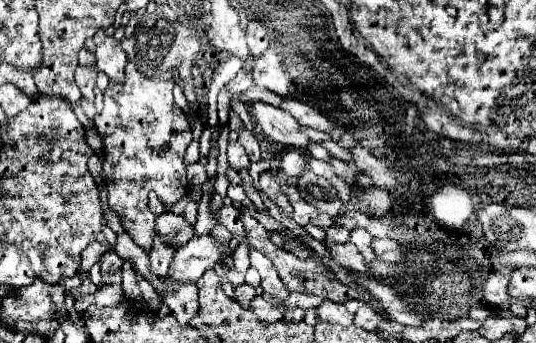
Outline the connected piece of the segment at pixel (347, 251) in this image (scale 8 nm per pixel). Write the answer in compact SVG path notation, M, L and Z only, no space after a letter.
M352 243L330 245L328 251L330 251L330 255L332 255L340 265L350 267L350 269L354 269L354 271L358 271L358 273L364 273L364 275L374 275L374 271L368 267L368 263L366 263L366 259L362 257L362 253L358 253Z

